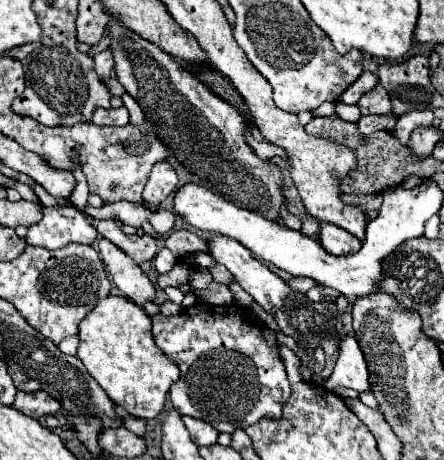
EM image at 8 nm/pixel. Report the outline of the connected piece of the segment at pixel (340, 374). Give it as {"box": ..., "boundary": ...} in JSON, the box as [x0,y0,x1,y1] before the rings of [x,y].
{"box":[324,336,372,392],"boundary":[[[346,336],[340,342],[340,354],[334,368],[336,370],[332,370],[332,374],[324,382],[326,390],[334,392],[338,386],[344,386],[356,392],[372,392],[366,360],[354,336]]]}

